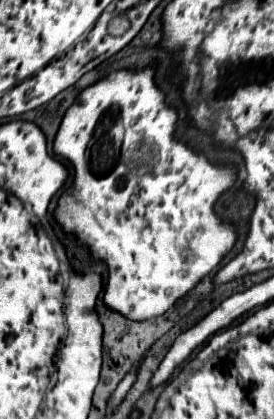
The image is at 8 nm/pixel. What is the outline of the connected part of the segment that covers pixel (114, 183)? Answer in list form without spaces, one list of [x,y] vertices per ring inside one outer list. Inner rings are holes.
[[[150,66],[138,72],[118,70],[88,86],[64,114],[54,140],[54,152],[68,158],[74,166],[74,184],[62,194],[54,216],[66,232],[74,232],[82,244],[108,264],[106,306],[134,320],[164,314],[178,298],[194,288],[236,242],[234,228],[222,224],[212,212],[216,198],[230,190],[236,180],[234,166],[210,164],[204,154],[192,152],[184,142],[174,138],[174,126],[176,110],[166,106],[164,94],[154,82],[154,68]],[[172,218],[180,218],[180,222],[172,226]]]

